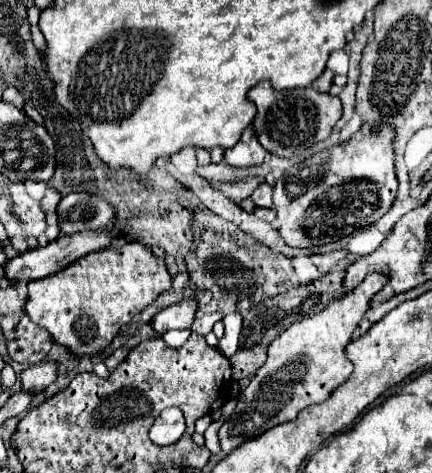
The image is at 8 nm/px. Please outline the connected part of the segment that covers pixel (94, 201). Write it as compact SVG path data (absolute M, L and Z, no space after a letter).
M93 191L69 193L61 199L59 207L61 235L73 235L77 231L107 229L115 221L115 207Z

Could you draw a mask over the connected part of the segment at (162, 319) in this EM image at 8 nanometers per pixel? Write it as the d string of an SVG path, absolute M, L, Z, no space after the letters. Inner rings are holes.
M185 297L179 303L169 305L163 311L159 311L153 317L151 325L157 333L165 333L169 329L189 329L195 319L195 313L197 313L195 297Z

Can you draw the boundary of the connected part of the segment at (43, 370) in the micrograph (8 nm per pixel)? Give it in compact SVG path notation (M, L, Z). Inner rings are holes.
M45 361L43 365L35 365L29 367L27 371L23 371L21 379L23 379L23 387L35 387L35 389L45 389L47 385L51 385L57 379L59 373L59 363L57 361Z

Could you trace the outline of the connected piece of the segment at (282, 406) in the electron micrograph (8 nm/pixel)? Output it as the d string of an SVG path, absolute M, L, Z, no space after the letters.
M379 271L367 273L355 289L341 293L319 315L293 323L269 345L267 363L255 373L247 389L239 395L235 411L219 429L219 445L223 453L231 453L241 443L255 439L275 425L297 419L305 407L329 399L329 395L353 371L353 363L349 361L345 347L351 343L357 325L369 311L371 297L383 289L387 279L389 277Z

